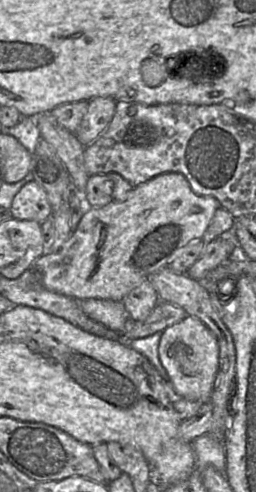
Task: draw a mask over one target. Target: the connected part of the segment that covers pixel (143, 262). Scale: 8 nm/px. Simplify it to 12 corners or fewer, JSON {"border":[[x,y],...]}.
{"border":[[167,172],[85,208],[31,268],[123,301],[206,233],[213,197]]}

